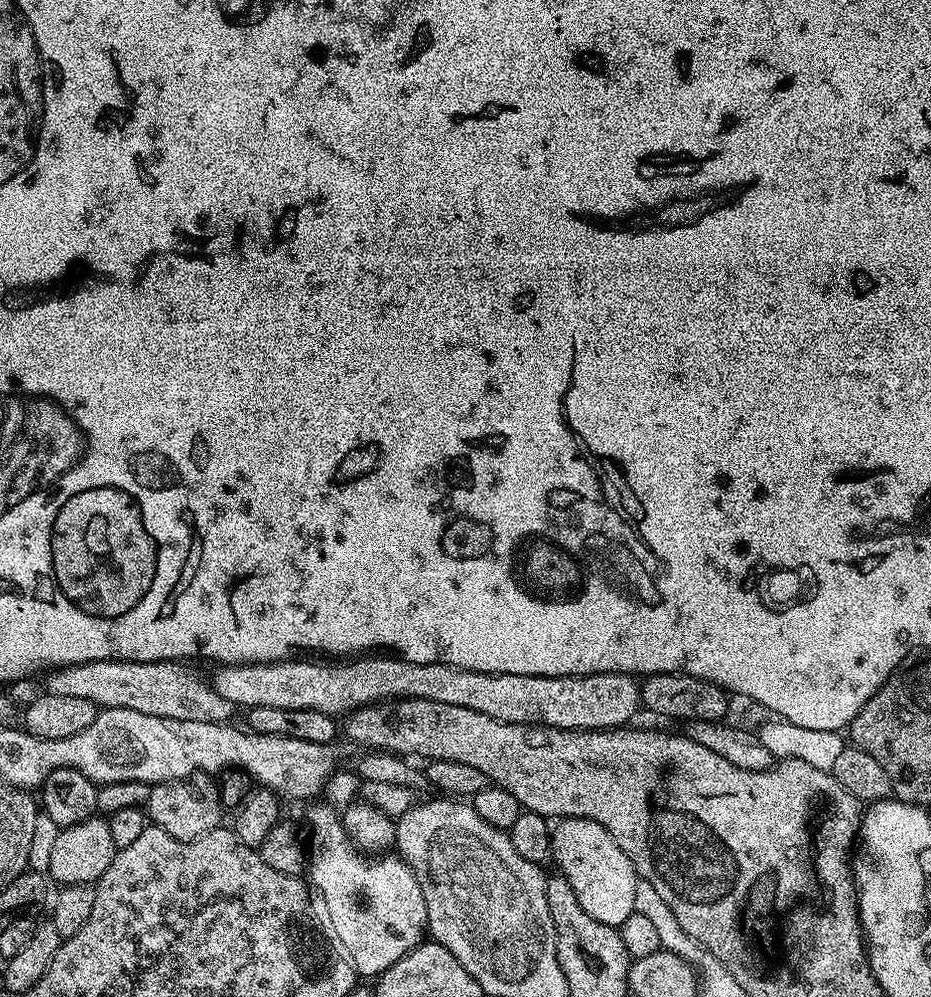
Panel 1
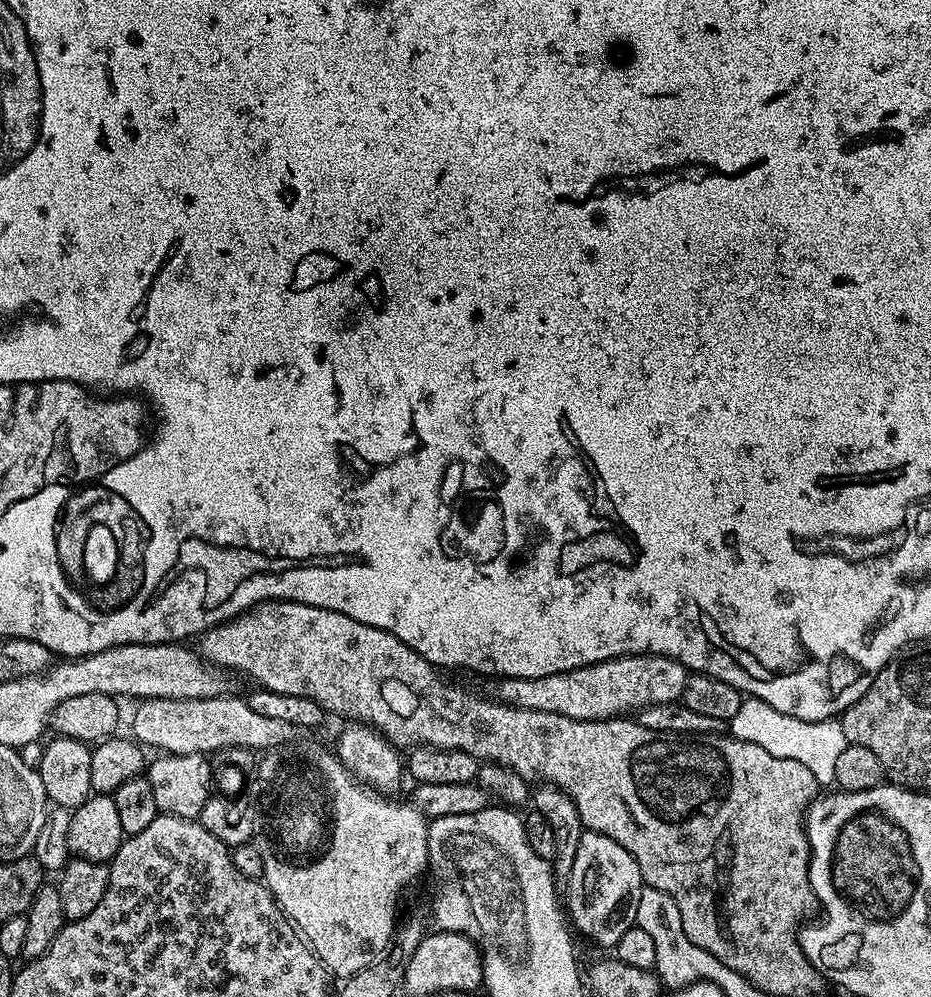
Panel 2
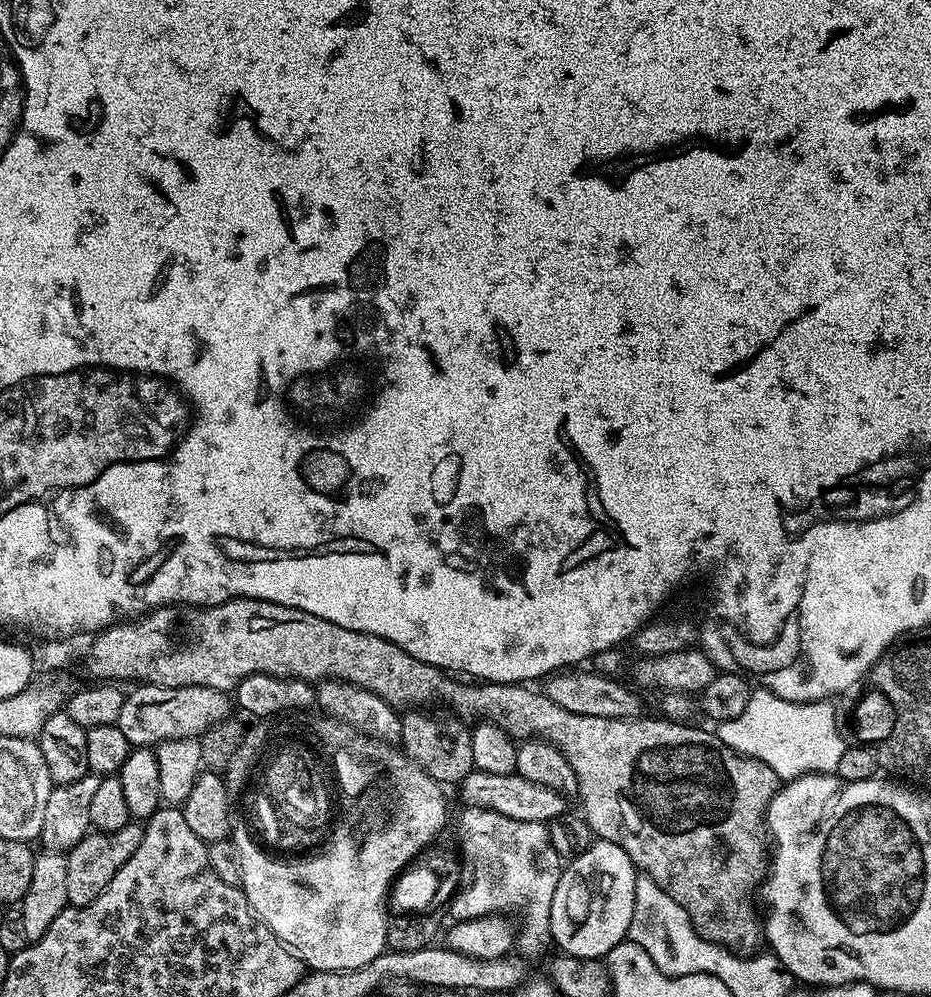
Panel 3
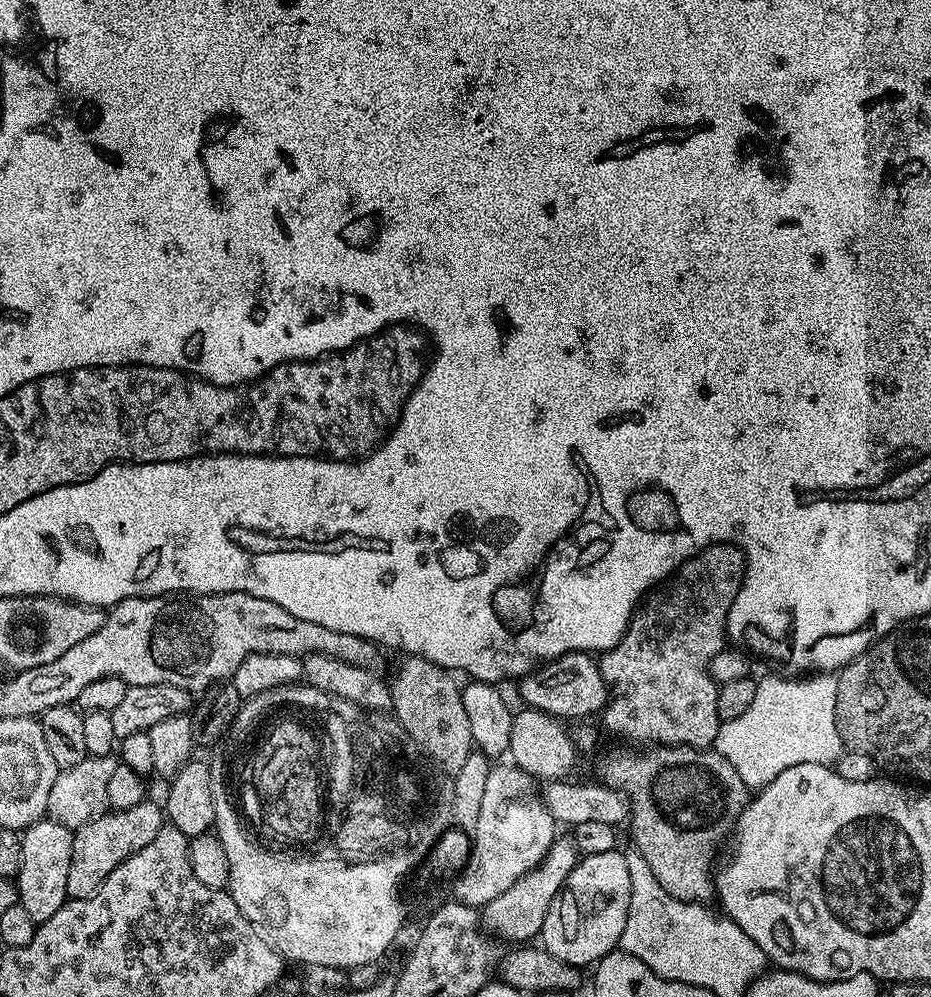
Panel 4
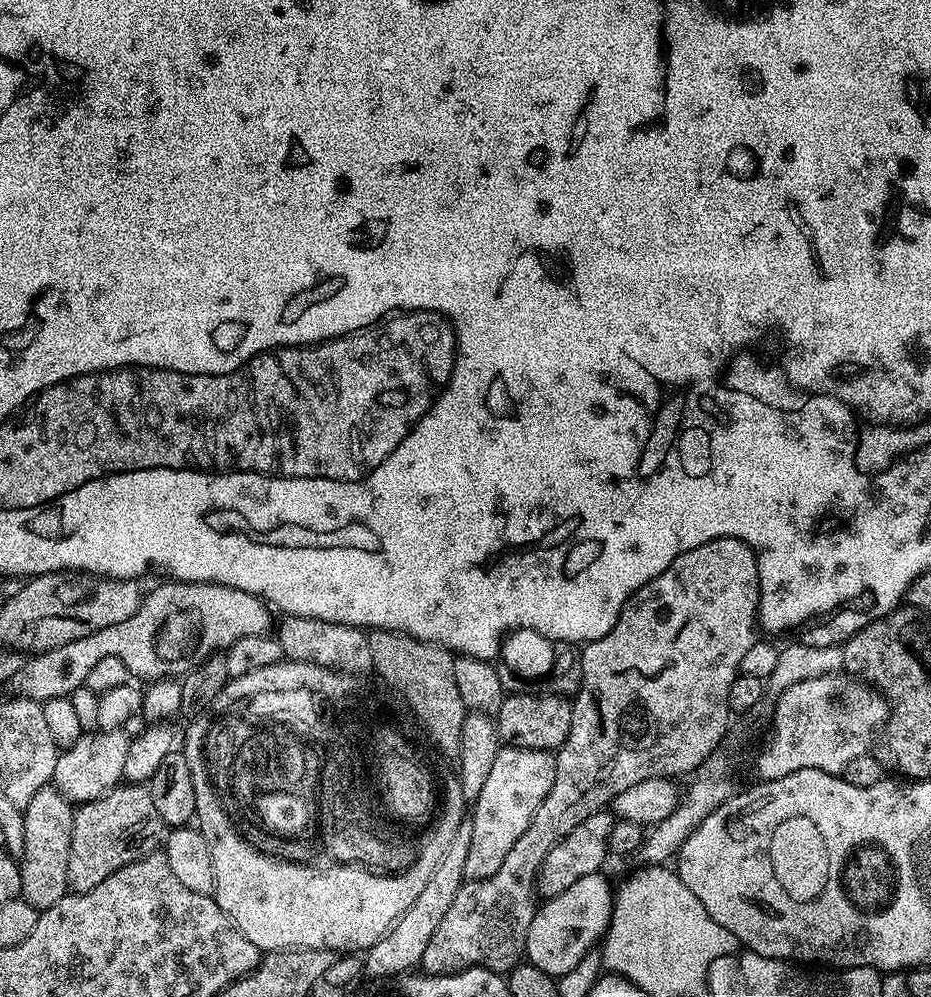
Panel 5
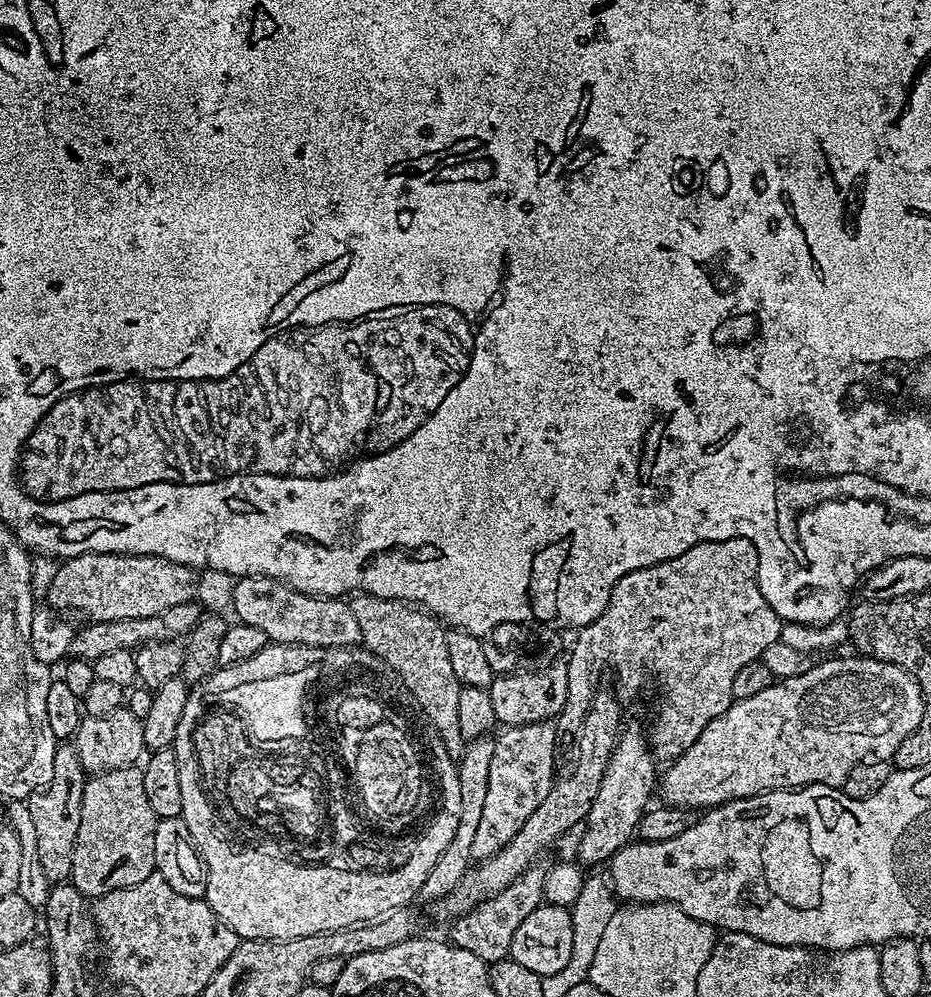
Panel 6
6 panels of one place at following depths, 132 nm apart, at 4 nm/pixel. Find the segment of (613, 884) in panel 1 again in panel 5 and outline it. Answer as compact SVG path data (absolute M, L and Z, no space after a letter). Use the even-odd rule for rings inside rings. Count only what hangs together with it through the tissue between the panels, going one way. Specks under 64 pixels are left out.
M600 872L586 874L586 878L578 878L570 890L562 890L562 894L547 897L537 907L534 922L530 922L530 930L526 934L524 950L527 963L538 966L538 970L553 978L573 970L584 955L603 941L612 920L613 899L613 885L608 885L607 878Z

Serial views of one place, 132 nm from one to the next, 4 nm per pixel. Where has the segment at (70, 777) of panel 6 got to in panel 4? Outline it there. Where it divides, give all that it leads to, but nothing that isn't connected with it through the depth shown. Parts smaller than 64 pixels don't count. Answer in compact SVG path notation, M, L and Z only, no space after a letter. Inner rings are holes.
M51 818L35 820L29 828L23 829L20 838L22 862L14 879L20 892L20 904L37 926L54 918L54 914L58 914L58 910L68 900L66 877L70 875L73 835L73 829Z

